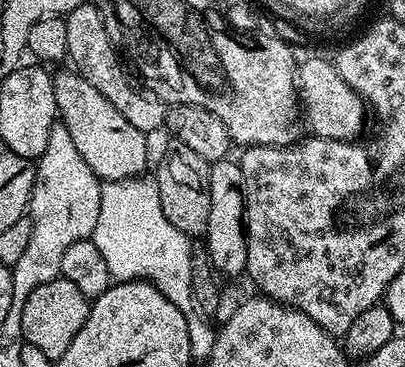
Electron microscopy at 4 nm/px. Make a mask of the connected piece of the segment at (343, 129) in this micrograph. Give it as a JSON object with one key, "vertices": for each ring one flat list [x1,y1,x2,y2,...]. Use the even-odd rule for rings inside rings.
{"vertices":[[307,58,297,66,297,94,305,111,305,122,311,125,310,133,316,138,355,140,363,130,365,103,358,92,337,72,334,61],[307,109,307,110,306,110]]}

